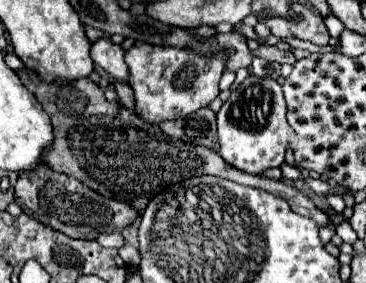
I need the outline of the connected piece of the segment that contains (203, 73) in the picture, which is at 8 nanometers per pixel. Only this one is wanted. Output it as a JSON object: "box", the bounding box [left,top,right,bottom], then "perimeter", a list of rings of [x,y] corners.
{"box":[125,42,229,124],"perimeter":[[[135,42],[125,52],[125,62],[129,66],[129,86],[135,92],[135,112],[143,120],[159,124],[161,120],[185,118],[191,112],[197,112],[209,106],[219,96],[219,78],[225,70],[229,52],[213,52],[211,58],[205,58],[193,48],[173,48],[173,46],[155,46],[145,42]]]}

